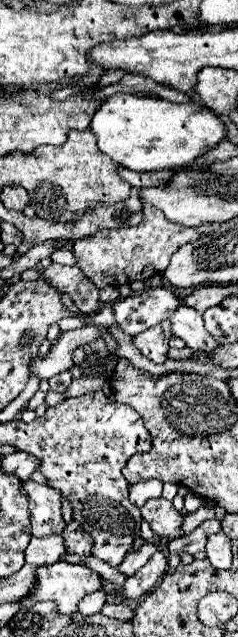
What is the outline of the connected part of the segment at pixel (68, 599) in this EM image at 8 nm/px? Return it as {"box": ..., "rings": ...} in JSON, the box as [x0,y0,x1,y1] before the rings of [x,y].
{"box":[20,559,102,613],"rings":[[[60,559],[54,565],[38,569],[36,587],[20,605],[28,609],[38,601],[54,601],[60,613],[76,613],[78,603],[98,589],[102,589],[98,573],[84,563],[66,563]]]}

